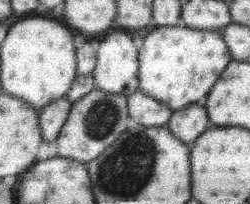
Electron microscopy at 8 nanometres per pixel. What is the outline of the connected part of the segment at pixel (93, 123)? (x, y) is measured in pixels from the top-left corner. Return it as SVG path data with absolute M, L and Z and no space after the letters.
M93 90L72 104L56 141L57 156L80 163L91 162L113 144L132 125L127 114L127 97Z

